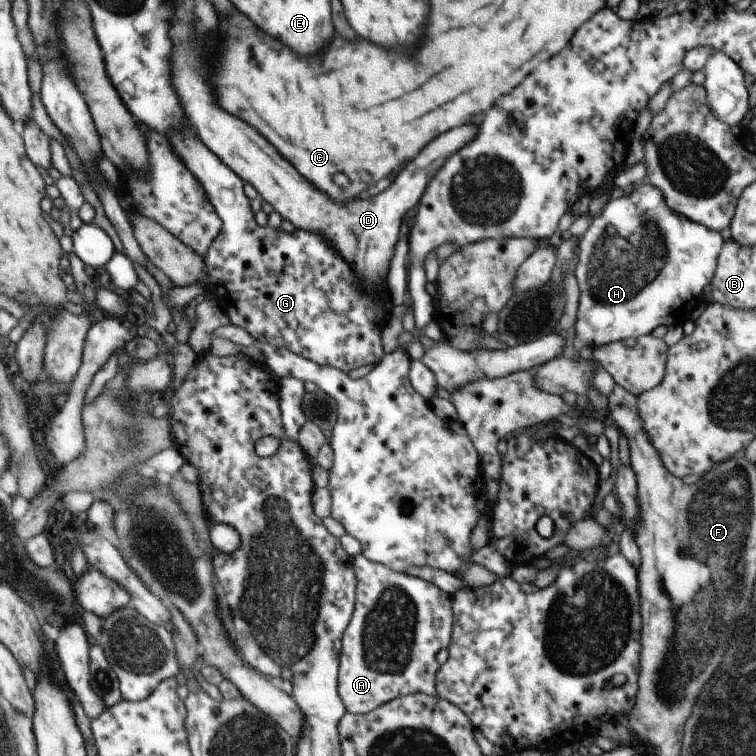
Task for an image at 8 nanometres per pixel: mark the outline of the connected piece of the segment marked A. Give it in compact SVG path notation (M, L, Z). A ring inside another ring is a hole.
M357 554L352 569L358 579L355 586L354 610L350 622L341 638L341 656L338 658L338 694L346 712L365 714L381 704L399 696L425 694L438 696L435 692L435 654L449 644L453 632L453 603L446 591L439 590L434 583L371 561Z

